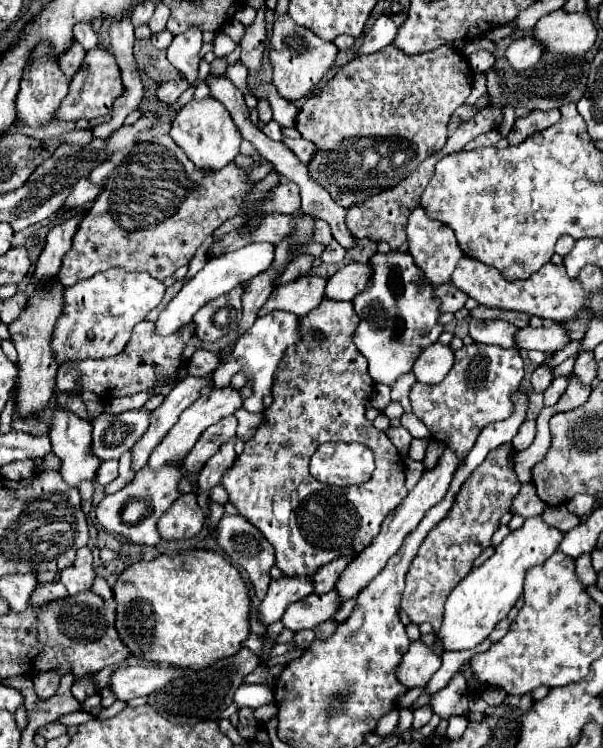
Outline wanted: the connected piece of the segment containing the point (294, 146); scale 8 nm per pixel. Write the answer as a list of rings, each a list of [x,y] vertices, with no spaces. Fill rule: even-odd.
[[[283,138],[281,140],[303,164],[307,164],[311,158],[313,158],[313,154],[315,154],[315,146],[309,142],[309,140],[305,140],[305,138]]]

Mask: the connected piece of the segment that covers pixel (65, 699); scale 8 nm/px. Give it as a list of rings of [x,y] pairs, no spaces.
[[[66,674],[61,678],[54,696],[44,701],[40,698],[33,698],[31,704],[25,704],[27,706],[27,716],[29,716],[27,726],[37,730],[37,728],[41,728],[49,722],[55,722],[63,714],[77,712],[81,708],[81,704],[71,694],[71,686],[74,681],[75,678],[72,674]]]

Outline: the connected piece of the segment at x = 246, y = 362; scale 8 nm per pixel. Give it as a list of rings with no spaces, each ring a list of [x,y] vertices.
[[[271,312],[263,318],[257,318],[255,324],[251,326],[251,330],[237,340],[237,346],[235,346],[233,354],[243,360],[243,372],[245,372],[247,380],[253,386],[252,396],[243,403],[243,407],[248,412],[258,413],[265,409],[262,399],[265,394],[271,394],[273,374],[275,374],[279,362],[283,360],[283,354],[285,354],[287,346],[291,346],[299,340],[301,340],[301,336],[299,336],[299,318],[295,314],[289,314],[289,312]]]

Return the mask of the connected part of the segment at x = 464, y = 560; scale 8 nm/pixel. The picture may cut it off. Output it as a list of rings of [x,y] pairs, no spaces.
[[[501,444],[489,452],[485,462],[461,486],[449,514],[425,536],[417,556],[409,566],[405,592],[401,598],[401,608],[413,624],[431,622],[435,632],[441,628],[443,604],[447,596],[473,568],[473,560],[491,544],[493,532],[501,526],[501,516],[509,512],[509,506],[521,488],[521,482],[511,468],[511,454],[511,444]]]

